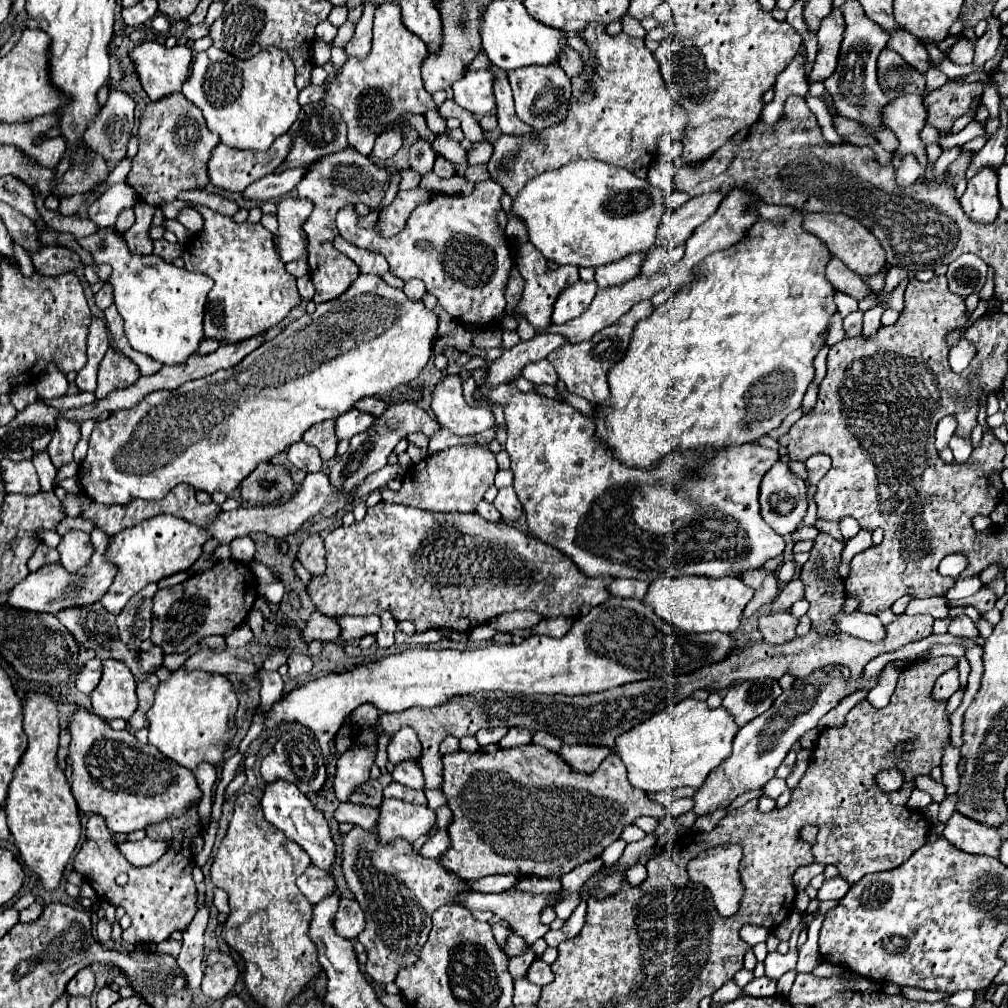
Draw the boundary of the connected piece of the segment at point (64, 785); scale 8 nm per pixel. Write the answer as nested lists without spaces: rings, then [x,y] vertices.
[[[28,692],[24,702],[24,732],[28,736],[28,750],[22,754],[20,764],[14,770],[6,798],[8,828],[16,840],[22,862],[32,868],[44,888],[54,890],[64,876],[64,868],[80,838],[80,818],[70,782],[56,766],[56,750],[59,741],[59,720],[56,704],[48,694]]]

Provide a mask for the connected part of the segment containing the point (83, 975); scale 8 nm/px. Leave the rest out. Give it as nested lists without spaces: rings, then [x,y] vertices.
[[[90,966],[82,968],[66,986],[66,992],[70,996],[90,996],[94,990],[94,972]]]

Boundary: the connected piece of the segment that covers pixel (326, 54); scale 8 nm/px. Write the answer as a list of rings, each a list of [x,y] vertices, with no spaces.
[[[314,42],[312,44],[312,60],[316,66],[322,66],[324,62],[330,60],[330,46],[324,42]]]

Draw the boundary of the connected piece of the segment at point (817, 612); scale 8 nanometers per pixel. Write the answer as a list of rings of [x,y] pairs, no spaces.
[[[818,534],[814,548],[810,550],[810,558],[802,566],[802,572],[800,572],[800,580],[804,582],[804,588],[806,588],[804,598],[810,602],[808,616],[812,620],[812,628],[816,628],[816,630],[834,630],[834,626],[832,626],[832,622],[828,622],[828,618],[832,618],[832,614],[842,612],[842,604],[846,598],[844,582],[838,578],[838,564],[840,564],[842,548],[844,548],[844,544],[840,540],[836,540],[834,536]]]

